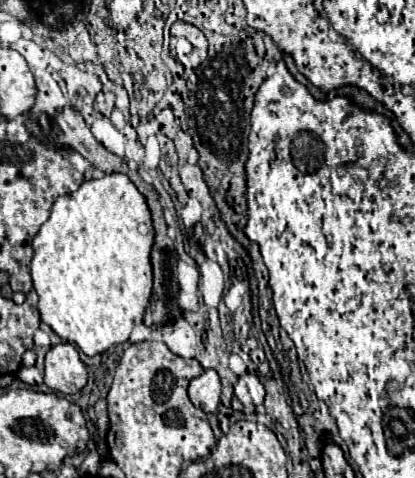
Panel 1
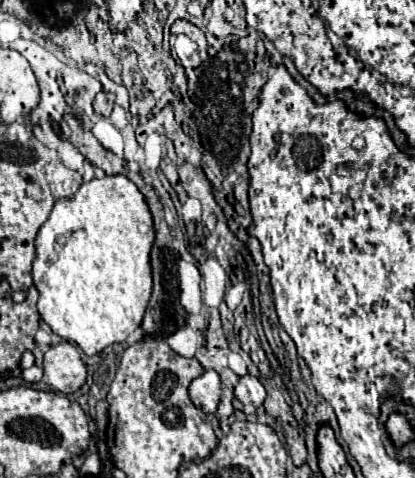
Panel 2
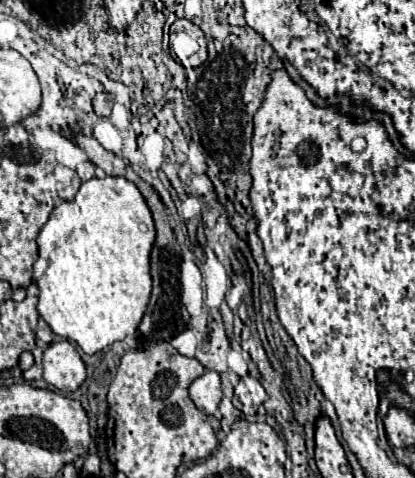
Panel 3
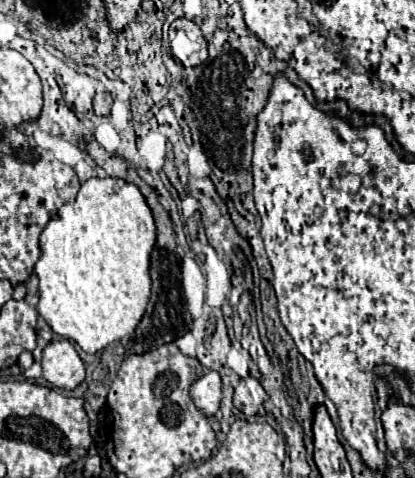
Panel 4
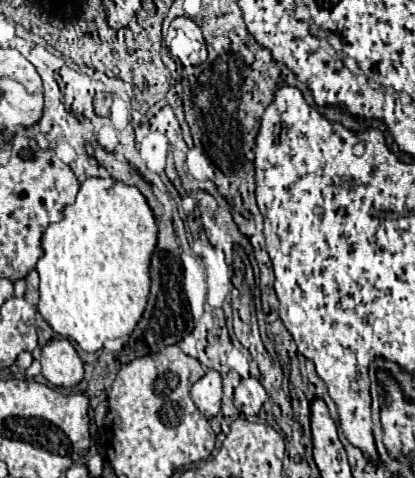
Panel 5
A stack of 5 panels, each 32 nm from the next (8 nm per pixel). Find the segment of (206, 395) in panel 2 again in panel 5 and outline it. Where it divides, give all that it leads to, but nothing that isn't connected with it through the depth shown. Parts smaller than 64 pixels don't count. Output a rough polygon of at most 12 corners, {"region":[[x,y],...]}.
{"region":[[208,370],[190,390],[196,408],[214,418],[220,412],[222,378]]}

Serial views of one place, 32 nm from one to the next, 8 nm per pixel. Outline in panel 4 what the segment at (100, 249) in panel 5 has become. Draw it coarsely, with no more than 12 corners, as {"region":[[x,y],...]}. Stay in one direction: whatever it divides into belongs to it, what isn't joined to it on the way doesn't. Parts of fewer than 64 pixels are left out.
{"region":[[86,180],[40,234],[40,316],[88,354],[150,298],[152,210]]}

